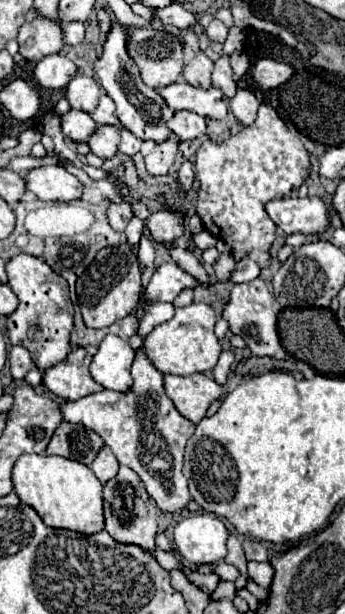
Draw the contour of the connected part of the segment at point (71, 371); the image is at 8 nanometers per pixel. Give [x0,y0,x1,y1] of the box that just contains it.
[44,348,102,400]

